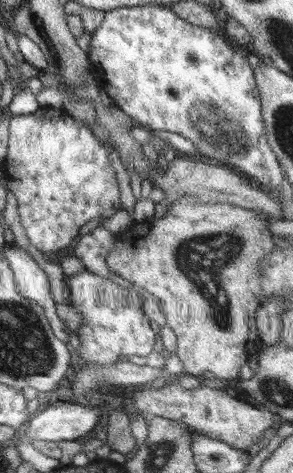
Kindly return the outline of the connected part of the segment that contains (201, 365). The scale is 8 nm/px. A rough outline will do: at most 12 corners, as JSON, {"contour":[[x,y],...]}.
{"contour":[[185,195],[107,265],[158,298],[183,373],[263,342],[263,211]]}

